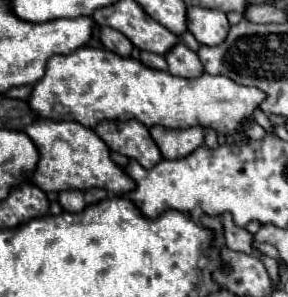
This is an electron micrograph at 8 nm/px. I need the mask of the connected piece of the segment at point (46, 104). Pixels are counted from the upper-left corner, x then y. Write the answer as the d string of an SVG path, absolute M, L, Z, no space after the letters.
M82 47L68 55L50 57L50 65L34 85L28 105L42 119L78 121L88 129L94 129L100 121L136 119L146 127L164 125L170 129L186 129L202 125L228 135L234 133L242 119L248 119L264 99L266 95L260 89L234 85L228 77L204 73L198 79L182 79L166 71L148 69L136 59L118 57L106 49Z

